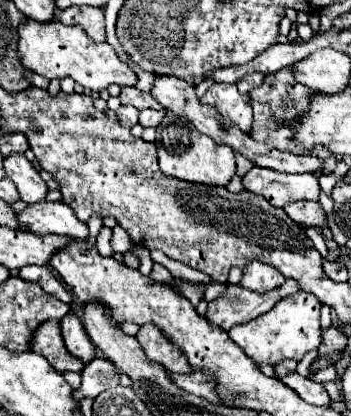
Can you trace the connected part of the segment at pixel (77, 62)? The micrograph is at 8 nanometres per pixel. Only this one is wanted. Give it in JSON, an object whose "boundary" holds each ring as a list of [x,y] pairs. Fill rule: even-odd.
{"boundary":[[[57,19],[49,23],[23,23],[23,27],[19,29],[17,51],[23,67],[27,67],[29,71],[43,75],[47,79],[71,77],[75,83],[91,91],[107,89],[113,83],[119,87],[135,87],[137,83],[137,73],[117,57],[115,49],[109,43],[95,43],[83,29],[67,27],[63,23],[57,23]]]}

